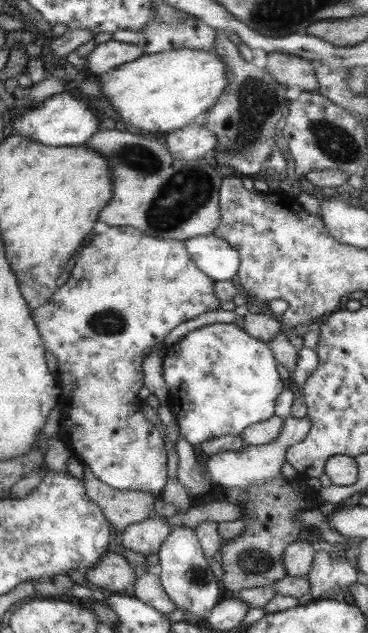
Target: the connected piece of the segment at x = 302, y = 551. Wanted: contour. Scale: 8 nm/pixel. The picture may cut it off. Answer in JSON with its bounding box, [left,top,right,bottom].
[283,534,314,577]

